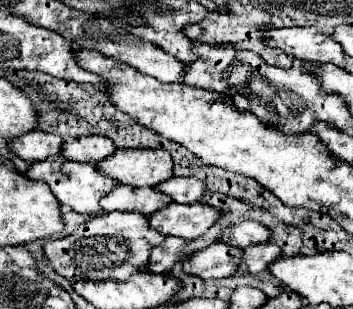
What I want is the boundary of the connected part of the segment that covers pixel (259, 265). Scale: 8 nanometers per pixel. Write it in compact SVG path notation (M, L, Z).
M273 241L259 243L255 247L245 247L243 249L243 263L239 263L239 271L253 273L253 275L261 273L279 257L281 257L281 247L275 245Z

